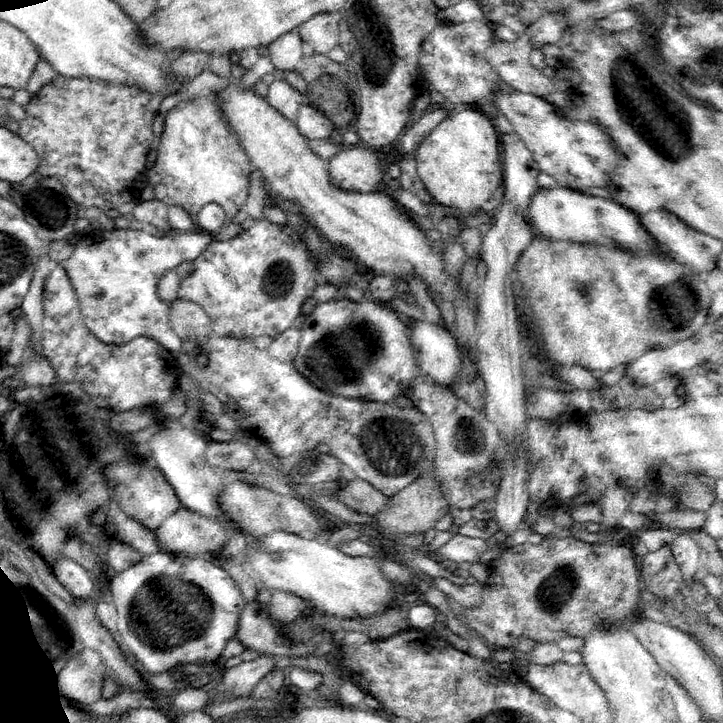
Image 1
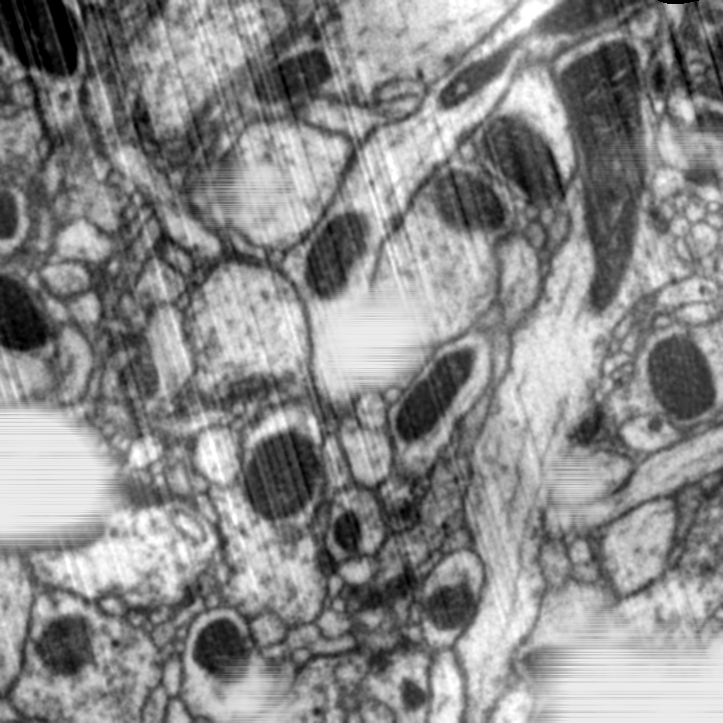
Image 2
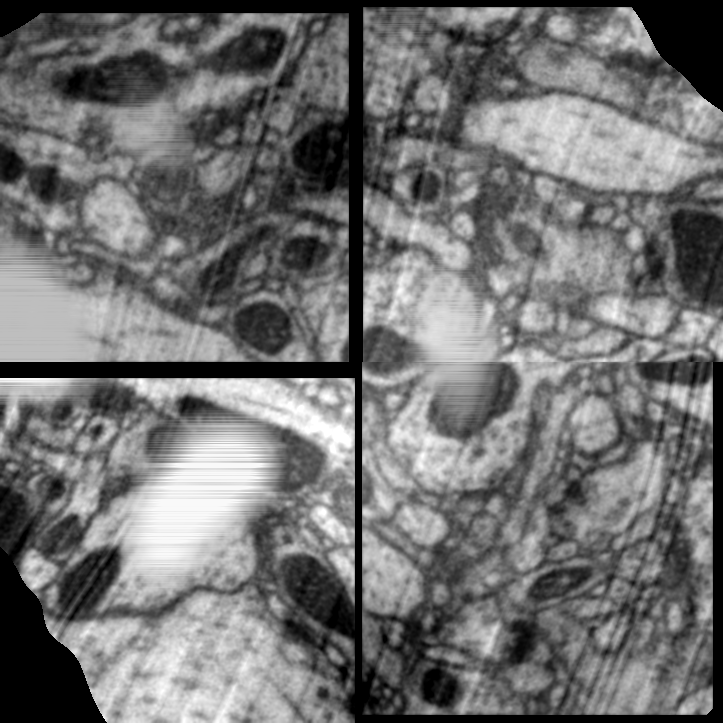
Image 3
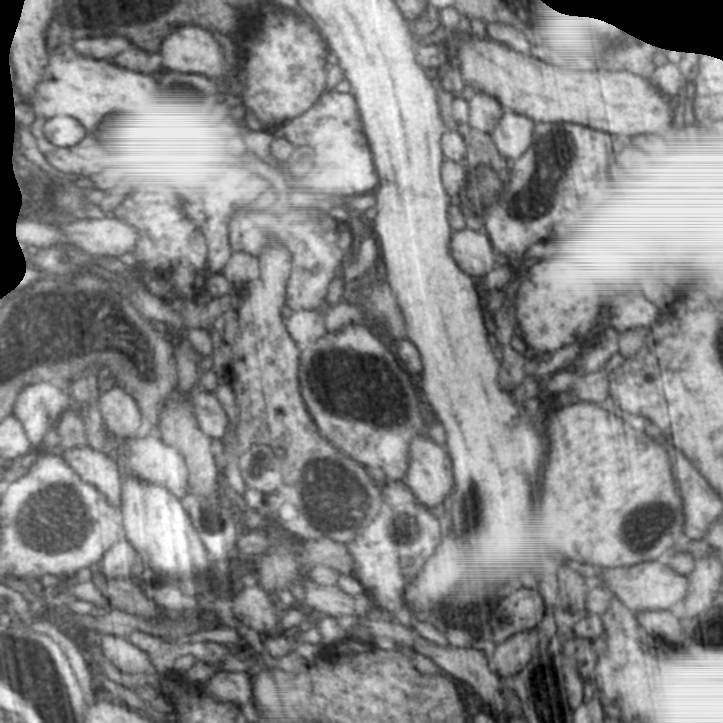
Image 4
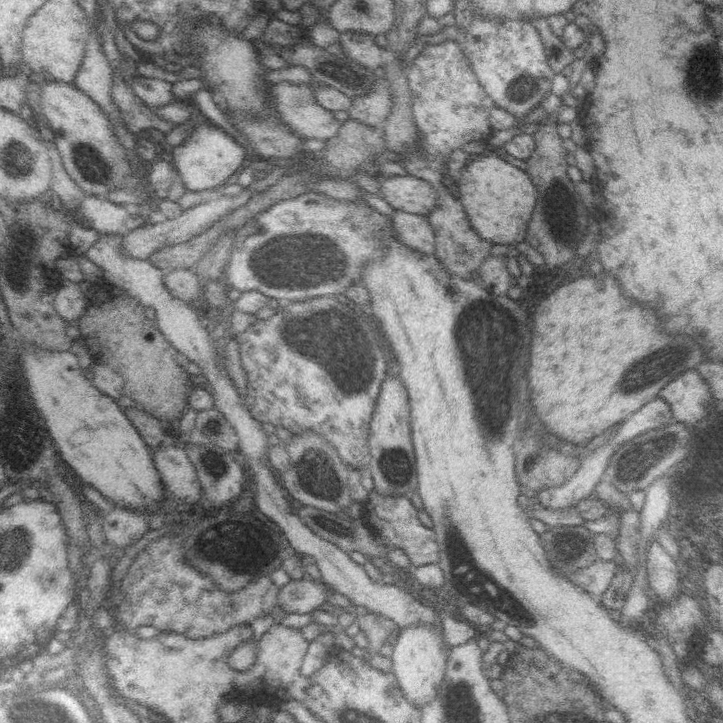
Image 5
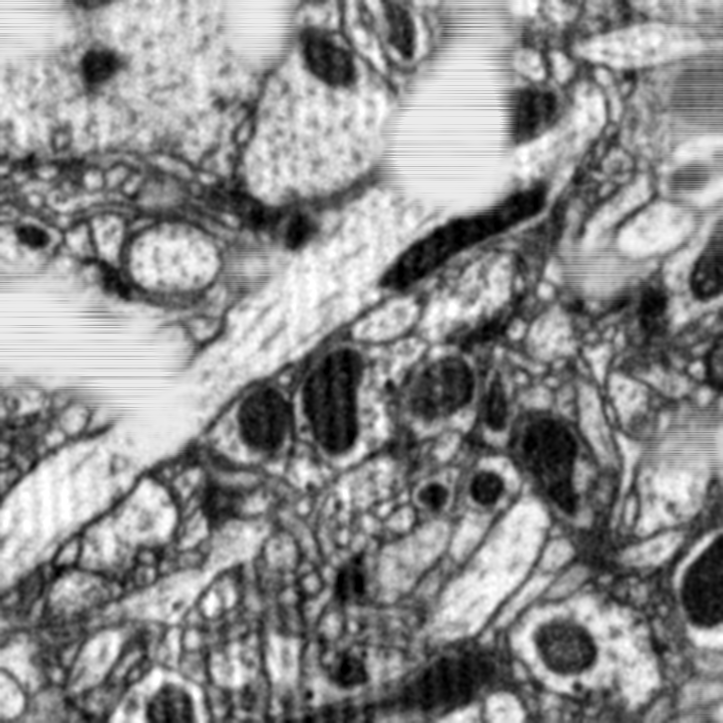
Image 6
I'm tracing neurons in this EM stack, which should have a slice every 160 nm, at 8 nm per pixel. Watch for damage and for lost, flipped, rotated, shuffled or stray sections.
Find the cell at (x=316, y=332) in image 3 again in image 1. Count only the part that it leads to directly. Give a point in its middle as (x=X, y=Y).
(x=346, y=350)

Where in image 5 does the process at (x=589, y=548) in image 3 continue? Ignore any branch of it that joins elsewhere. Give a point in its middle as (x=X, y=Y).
(x=296, y=109)

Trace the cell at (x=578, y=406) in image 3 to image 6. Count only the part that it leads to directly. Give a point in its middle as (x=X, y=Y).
(x=148, y=519)

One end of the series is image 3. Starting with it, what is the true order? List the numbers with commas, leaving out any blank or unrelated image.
3, 5, 6, 4, 1, 2

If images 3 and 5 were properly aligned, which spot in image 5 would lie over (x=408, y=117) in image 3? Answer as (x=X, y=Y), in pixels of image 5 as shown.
(x=170, y=506)

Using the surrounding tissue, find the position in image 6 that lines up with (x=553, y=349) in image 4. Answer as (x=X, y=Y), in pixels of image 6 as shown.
(x=221, y=247)

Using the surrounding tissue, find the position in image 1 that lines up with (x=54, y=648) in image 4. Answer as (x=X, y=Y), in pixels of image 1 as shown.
(x=250, y=703)

